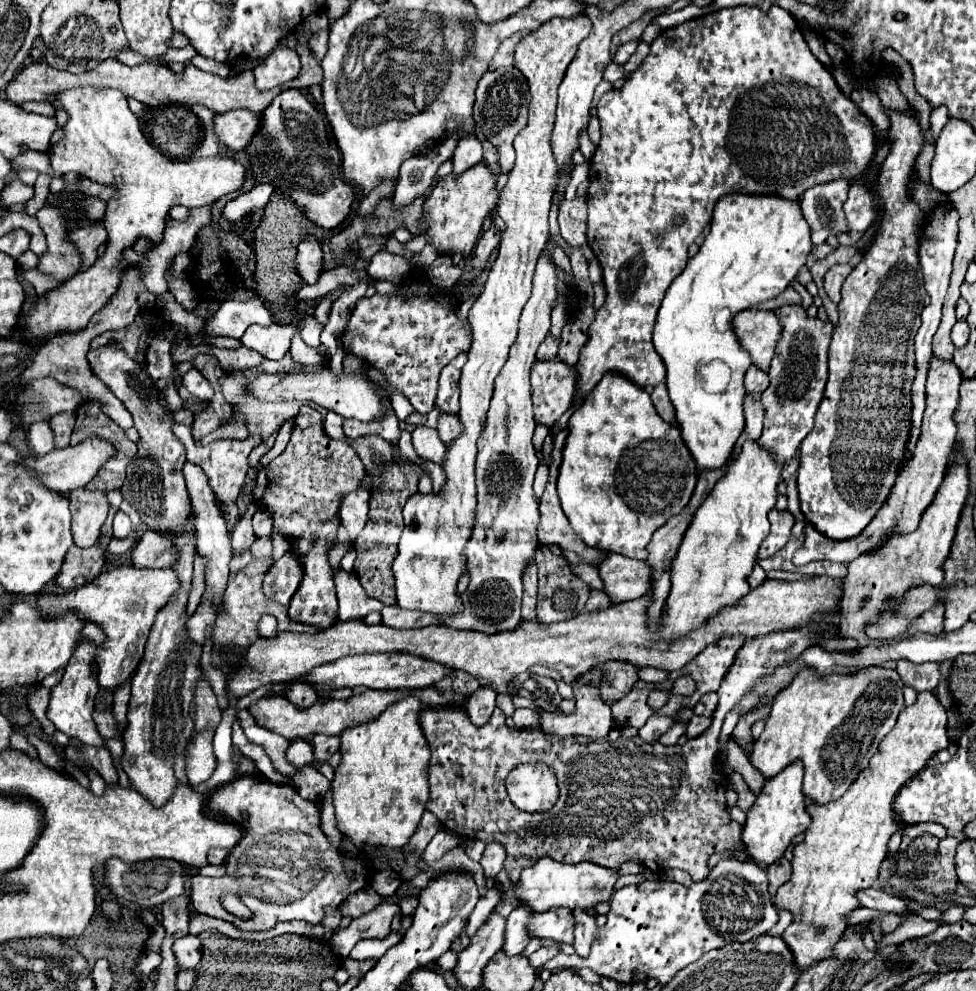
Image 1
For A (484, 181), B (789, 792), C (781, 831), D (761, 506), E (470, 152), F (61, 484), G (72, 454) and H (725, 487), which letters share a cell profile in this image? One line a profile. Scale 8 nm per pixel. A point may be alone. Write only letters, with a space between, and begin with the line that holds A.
A
B C
D H
E
F G

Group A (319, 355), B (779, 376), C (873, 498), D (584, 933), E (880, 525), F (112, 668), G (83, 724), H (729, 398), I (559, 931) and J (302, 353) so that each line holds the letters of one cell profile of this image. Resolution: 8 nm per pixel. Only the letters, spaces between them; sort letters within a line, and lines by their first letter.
A J
B
C
D
E
F
G
H
I

